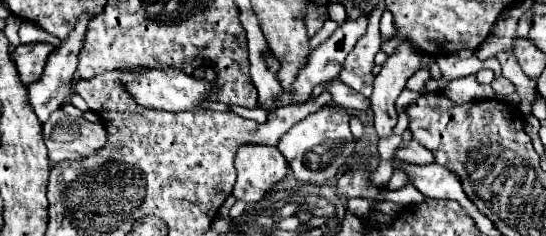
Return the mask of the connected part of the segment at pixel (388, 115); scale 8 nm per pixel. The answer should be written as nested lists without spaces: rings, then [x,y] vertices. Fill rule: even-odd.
[[[399,43],[397,51],[389,55],[389,59],[383,63],[381,73],[375,77],[371,109],[375,113],[375,129],[379,137],[393,133],[393,127],[397,123],[395,99],[405,89],[407,79],[421,69],[421,57],[421,51],[413,51],[409,43]]]

